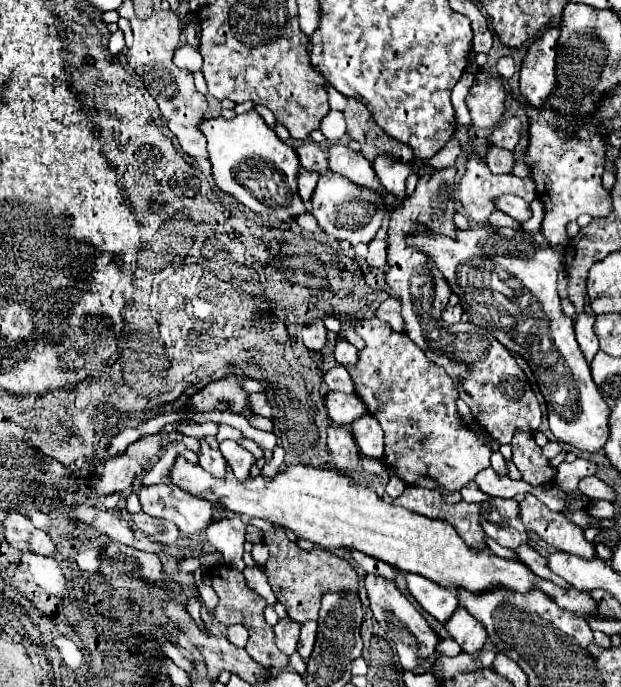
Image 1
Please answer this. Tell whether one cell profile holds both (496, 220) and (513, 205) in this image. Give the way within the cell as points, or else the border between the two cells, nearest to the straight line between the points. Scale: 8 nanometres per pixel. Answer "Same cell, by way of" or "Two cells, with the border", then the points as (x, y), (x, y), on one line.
Two cells, with the border (496, 209), (509, 214), (509, 216), (512, 216), (522, 225)

